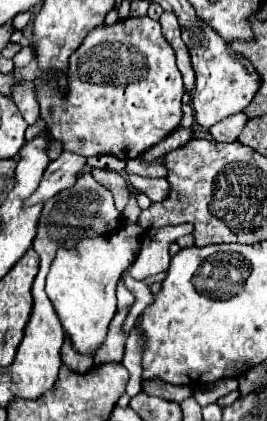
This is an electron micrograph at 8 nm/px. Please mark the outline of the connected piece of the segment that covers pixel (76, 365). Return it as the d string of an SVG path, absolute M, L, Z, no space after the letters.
M67 340L61 348L61 360L67 368L75 370L77 374L85 374L87 370L93 368L93 356L83 356L83 354L77 354L73 348L71 348L71 342Z

